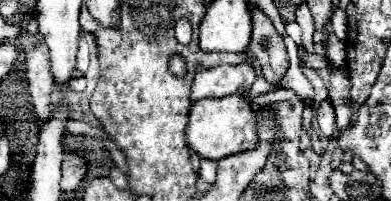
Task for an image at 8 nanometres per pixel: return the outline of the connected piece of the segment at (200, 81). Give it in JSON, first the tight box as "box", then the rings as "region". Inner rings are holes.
{"box":[191,62,255,100],"region":[[[251,62],[243,66],[197,66],[197,74],[191,86],[191,100],[221,98],[229,94],[245,94],[255,82],[255,70]]]}

